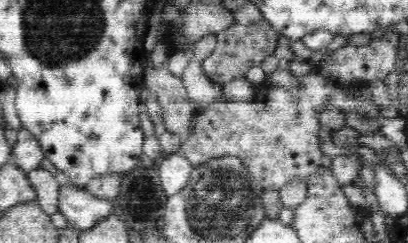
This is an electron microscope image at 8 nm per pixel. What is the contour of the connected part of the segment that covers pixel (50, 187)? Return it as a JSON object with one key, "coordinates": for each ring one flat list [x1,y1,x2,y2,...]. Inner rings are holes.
{"coordinates":[[35,168,27,172,27,177,36,191,36,202,42,207,44,212,49,215,58,212,58,198,60,198,60,186,54,174,42,169]]}

